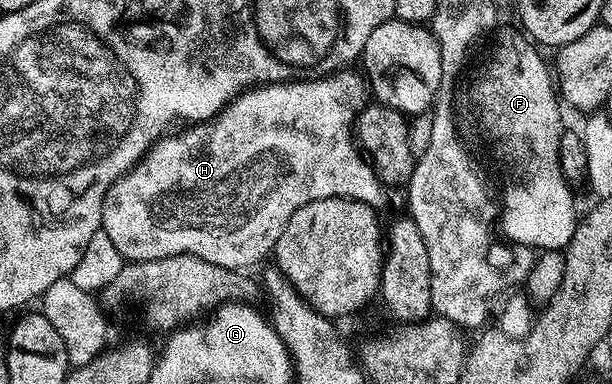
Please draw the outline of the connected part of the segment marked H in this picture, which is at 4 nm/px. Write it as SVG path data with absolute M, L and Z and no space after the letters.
M352 69L337 71L335 75L327 75L322 79L258 85L233 99L215 119L189 126L182 135L172 137L170 135L152 147L148 154L106 193L102 205L101 228L106 233L106 237L114 241L118 253L122 253L128 261L145 263L155 259L165 259L171 255L193 255L202 261L222 265L231 271L240 271L245 269L244 267L254 266L255 263L263 264L265 262L263 259L267 255L269 258L275 252L278 237L282 237L282 229L286 229L290 217L294 217L294 213L298 213L302 205L310 205L310 201L353 199L362 201L374 209L380 209L383 205L386 188L371 164L358 152L354 144L354 122L364 106L366 106L366 79L363 74L355 75Z

